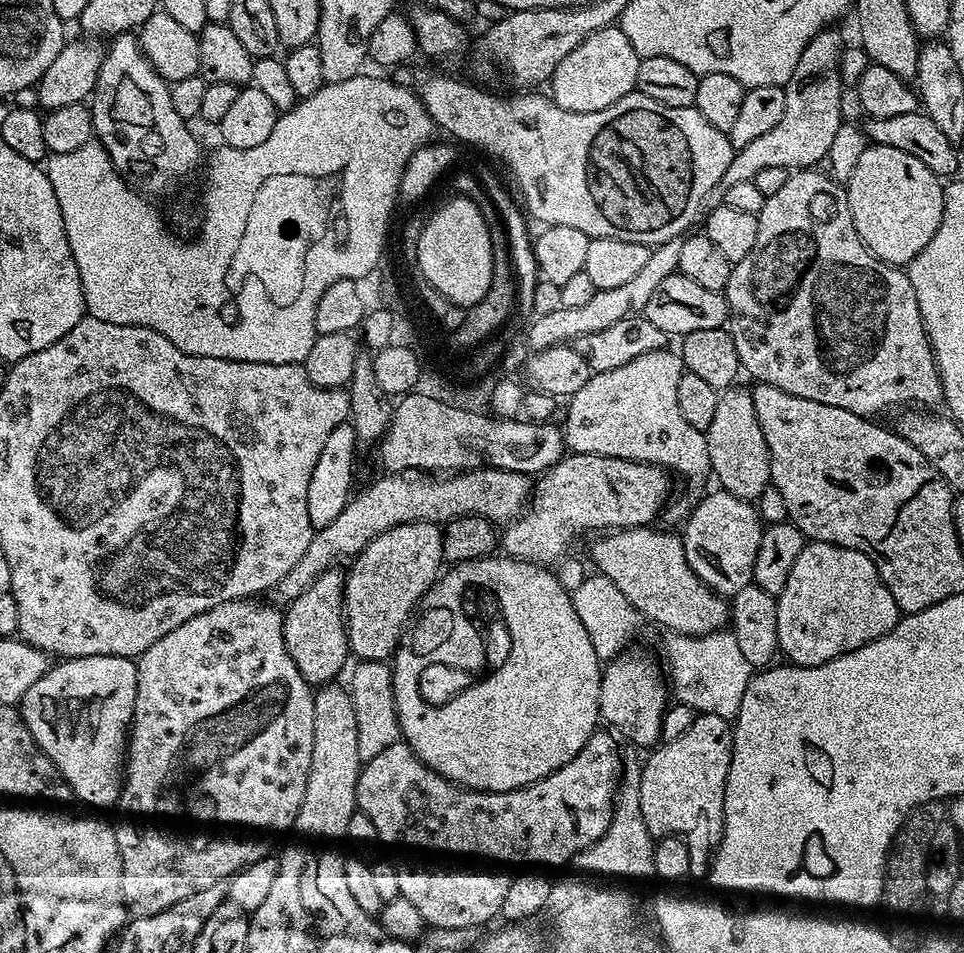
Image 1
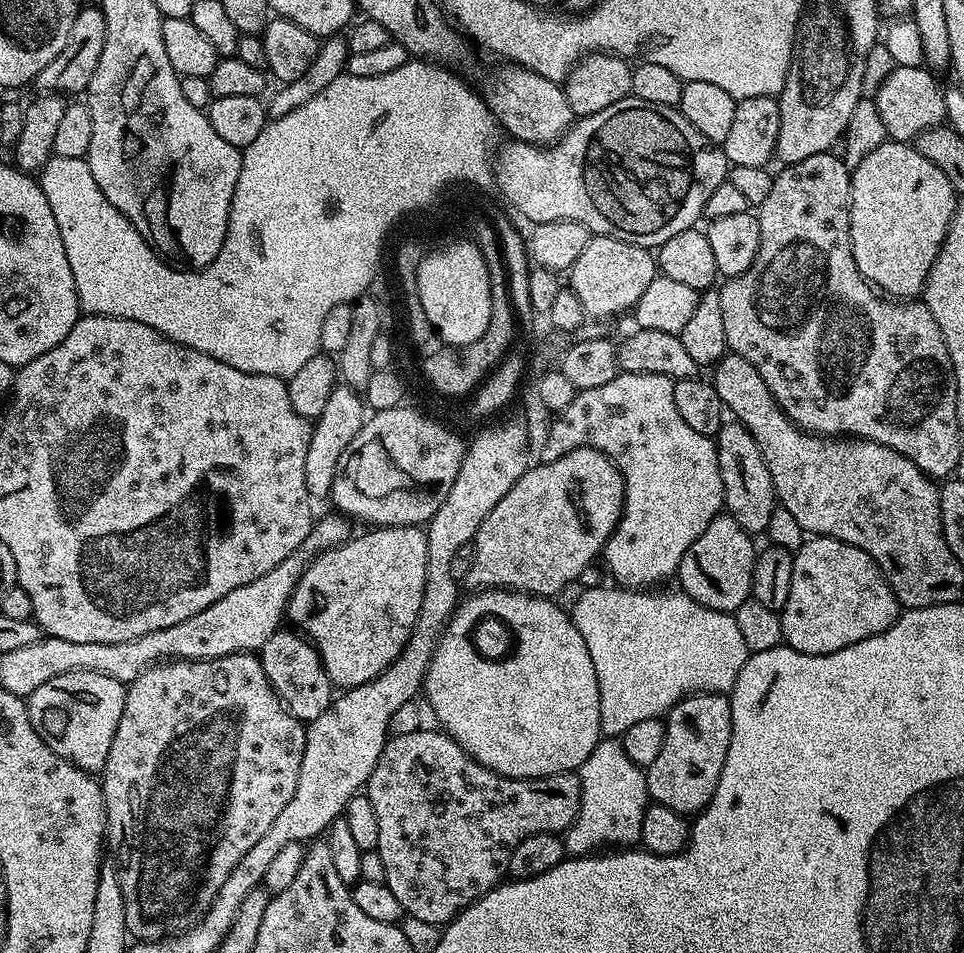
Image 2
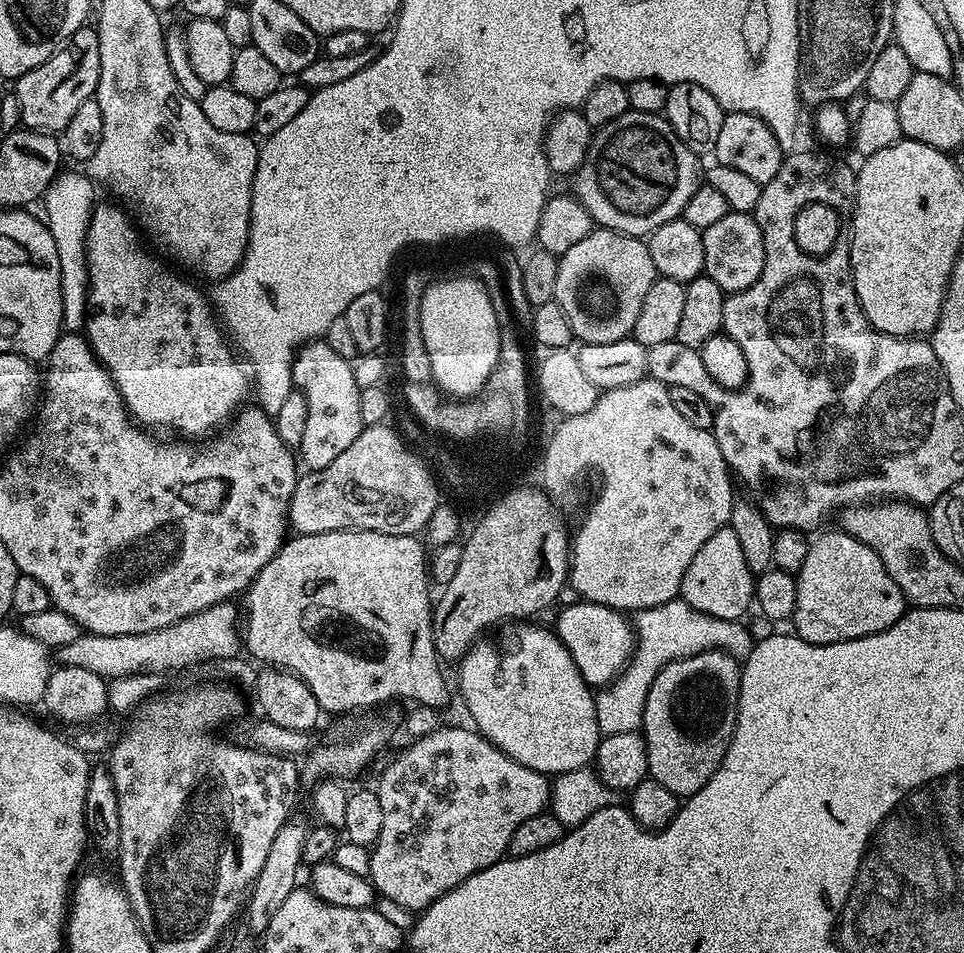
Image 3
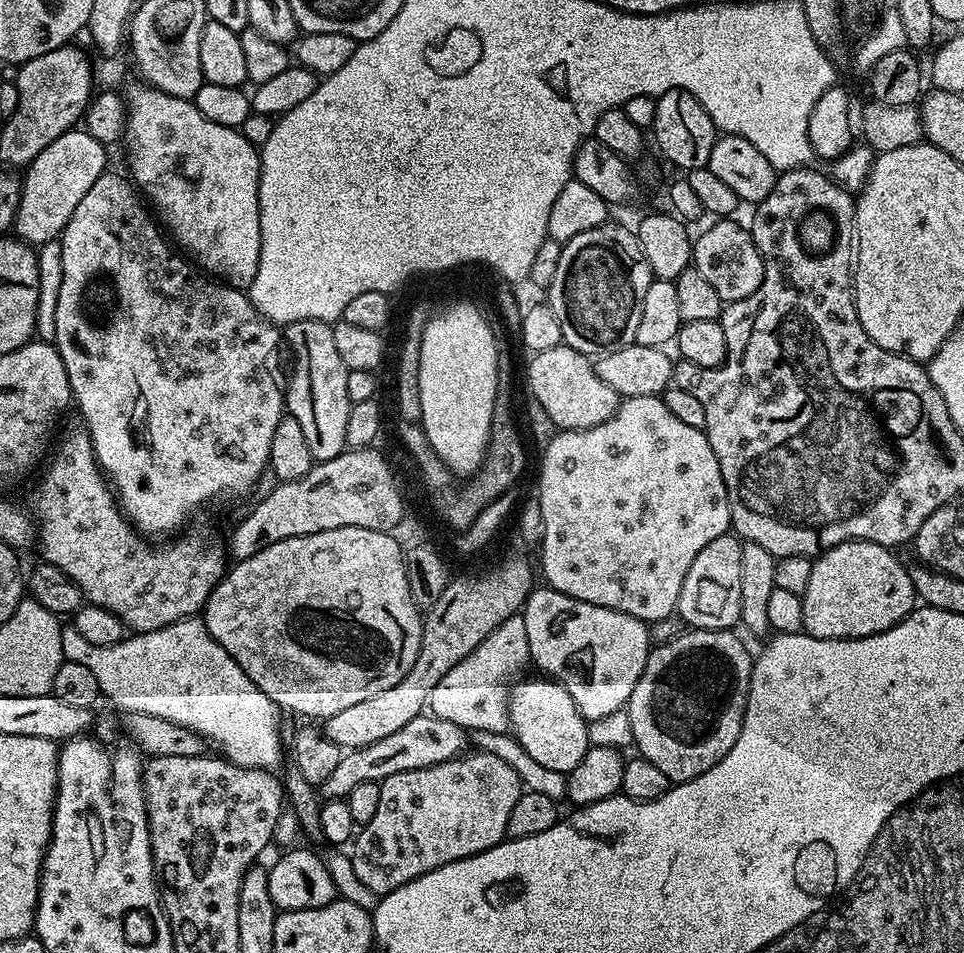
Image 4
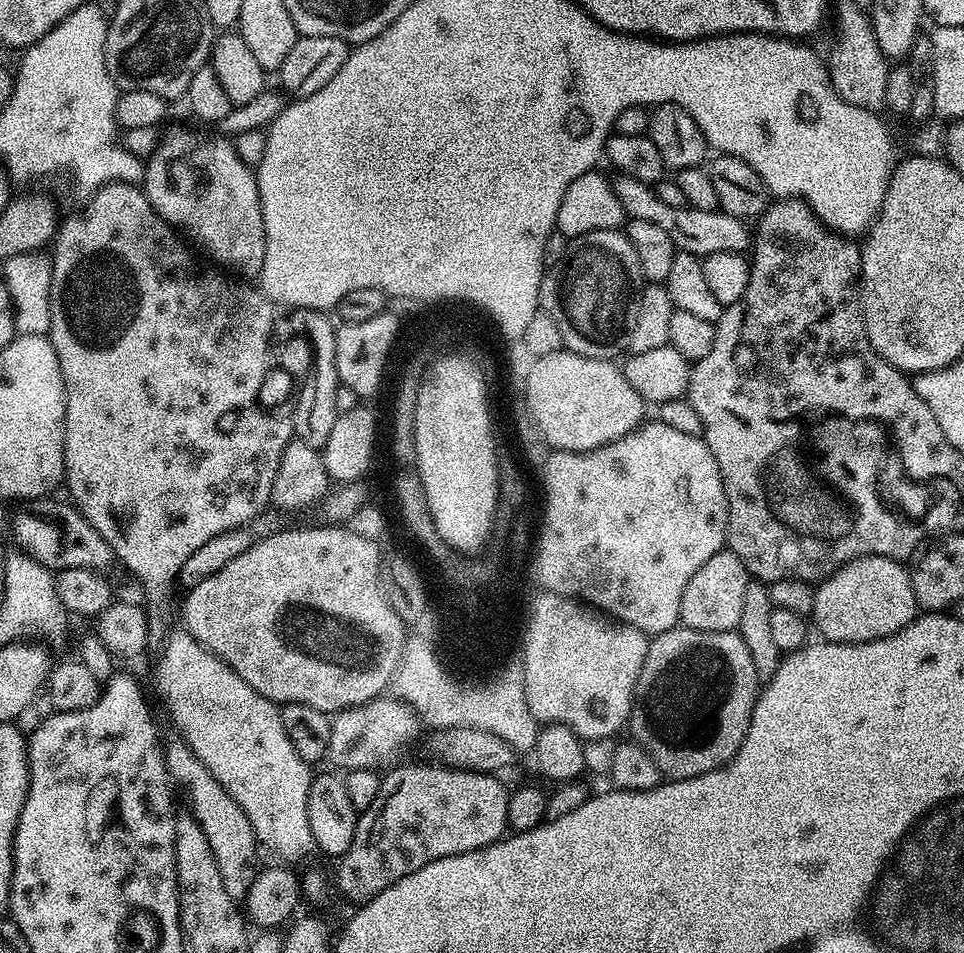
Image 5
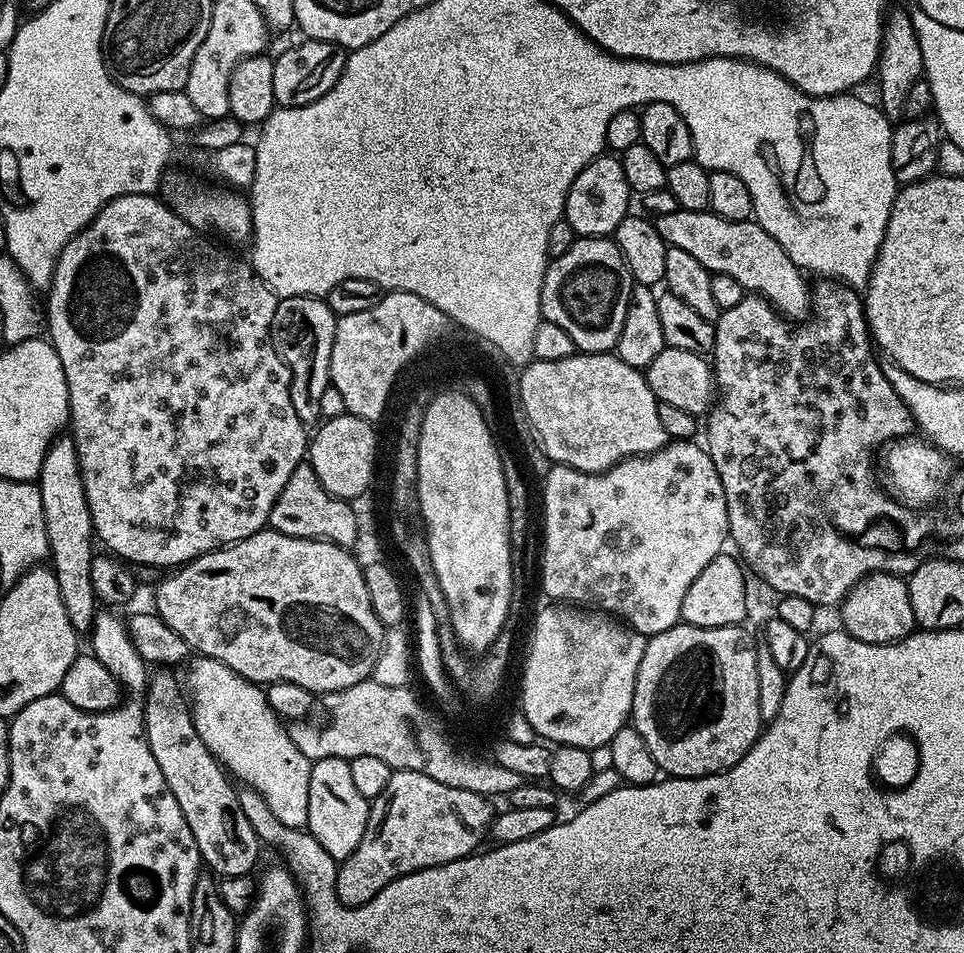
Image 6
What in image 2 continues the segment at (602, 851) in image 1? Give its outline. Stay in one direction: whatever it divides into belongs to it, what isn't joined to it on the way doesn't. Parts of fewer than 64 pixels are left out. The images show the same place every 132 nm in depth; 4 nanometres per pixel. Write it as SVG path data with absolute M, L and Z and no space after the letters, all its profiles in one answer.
M616 738L601 739L590 758L582 762L578 775L580 809L568 831L563 833L565 853L586 856L605 846L639 845L642 818L650 803L648 777L645 769L630 762L630 754L626 754L623 743Z

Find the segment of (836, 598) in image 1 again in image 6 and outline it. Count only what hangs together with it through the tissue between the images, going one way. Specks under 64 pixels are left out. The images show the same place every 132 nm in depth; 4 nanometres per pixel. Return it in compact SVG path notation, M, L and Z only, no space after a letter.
M873 572L853 586L852 591L839 605L840 620L843 631L849 632L867 644L895 644L911 636L917 627L914 610L910 606L908 581L891 572Z

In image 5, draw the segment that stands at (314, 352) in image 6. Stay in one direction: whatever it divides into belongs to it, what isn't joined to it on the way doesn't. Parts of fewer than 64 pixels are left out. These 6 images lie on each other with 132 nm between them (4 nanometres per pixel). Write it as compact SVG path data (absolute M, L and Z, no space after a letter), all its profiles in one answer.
M293 308L288 310L288 320L280 316L280 328L304 328L304 332L312 332L312 340L316 340L316 376L312 376L312 384L304 388L304 400L300 400L300 416L292 419L295 439L306 442L310 446L323 449L326 438L330 438L330 430L334 430L334 422L338 415L334 406L334 390L341 384L336 369L334 346L336 345L337 325L327 311L318 308Z

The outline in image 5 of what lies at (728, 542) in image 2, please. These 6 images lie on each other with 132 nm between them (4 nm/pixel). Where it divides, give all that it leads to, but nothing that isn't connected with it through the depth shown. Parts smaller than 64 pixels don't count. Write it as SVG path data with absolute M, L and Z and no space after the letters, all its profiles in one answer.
M722 550L714 554L686 586L682 594L680 607L680 624L685 628L703 632L730 632L739 625L742 618L742 602L746 599L746 586L750 582L750 573L731 550Z

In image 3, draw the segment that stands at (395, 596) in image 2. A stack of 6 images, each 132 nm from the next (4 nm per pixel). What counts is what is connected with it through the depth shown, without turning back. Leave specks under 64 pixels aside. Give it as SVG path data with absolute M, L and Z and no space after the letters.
M345 530L343 532L323 532L322 534L310 534L309 536L301 536L299 534L293 535L291 538L285 539L284 545L278 550L278 554L274 554L274 558L270 558L270 562L266 562L266 566L262 566L262 570L248 585L246 591L243 593L242 601L244 600L244 608L242 604L242 644L248 652L253 661L261 660L259 663L264 666L271 666L273 668L282 668L286 672L293 672L298 678L302 678L302 682L306 682L306 686L310 686L310 690L314 694L314 698L318 698L318 706L325 713L328 712L356 712L359 708L372 708L375 704L384 704L387 700L392 700L395 696L405 696L406 699L412 700L417 705L425 704L428 707L437 710L443 709L443 704L448 700L448 684L444 681L444 672L442 661L436 655L436 647L434 646L434 638L432 637L432 609L434 607L434 596L428 593L430 589L430 564L426 559L426 552L424 556L425 545L419 544L419 539L416 536L395 536L394 534L382 534L381 532L358 532L355 530Z

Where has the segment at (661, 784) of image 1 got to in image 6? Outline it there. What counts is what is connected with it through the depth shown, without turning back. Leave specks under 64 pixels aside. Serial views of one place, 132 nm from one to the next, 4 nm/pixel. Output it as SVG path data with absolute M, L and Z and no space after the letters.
M679 623L673 626L670 630L662 630L657 636L647 637L648 645L642 654L642 662L638 666L638 678L634 686L634 702L632 703L632 715L630 717L631 727L638 730L638 734L642 734L642 740L646 742L646 746L650 749L650 754L654 754L654 762L660 767L661 773L667 774L672 778L691 778L693 776L709 776L715 772L725 772L727 768L733 768L740 759L742 759L750 749L755 746L757 740L762 735L762 724L760 728L760 720L762 721L762 709L760 707L760 695L758 694L758 658L756 657L757 641L752 641L752 636L747 632L747 627L731 624L730 626L694 626L693 624Z

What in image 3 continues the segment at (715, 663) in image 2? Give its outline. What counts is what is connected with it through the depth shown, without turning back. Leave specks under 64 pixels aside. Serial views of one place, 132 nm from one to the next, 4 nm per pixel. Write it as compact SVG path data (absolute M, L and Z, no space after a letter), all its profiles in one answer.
M683 598L671 600L662 606L640 609L634 616L634 631L636 651L632 653L632 659L611 684L595 693L596 717L604 736L641 731L646 694L650 694L650 686L658 670L670 662L709 650L723 650L737 662L743 662L752 652L754 643L747 623L702 614L691 608Z

